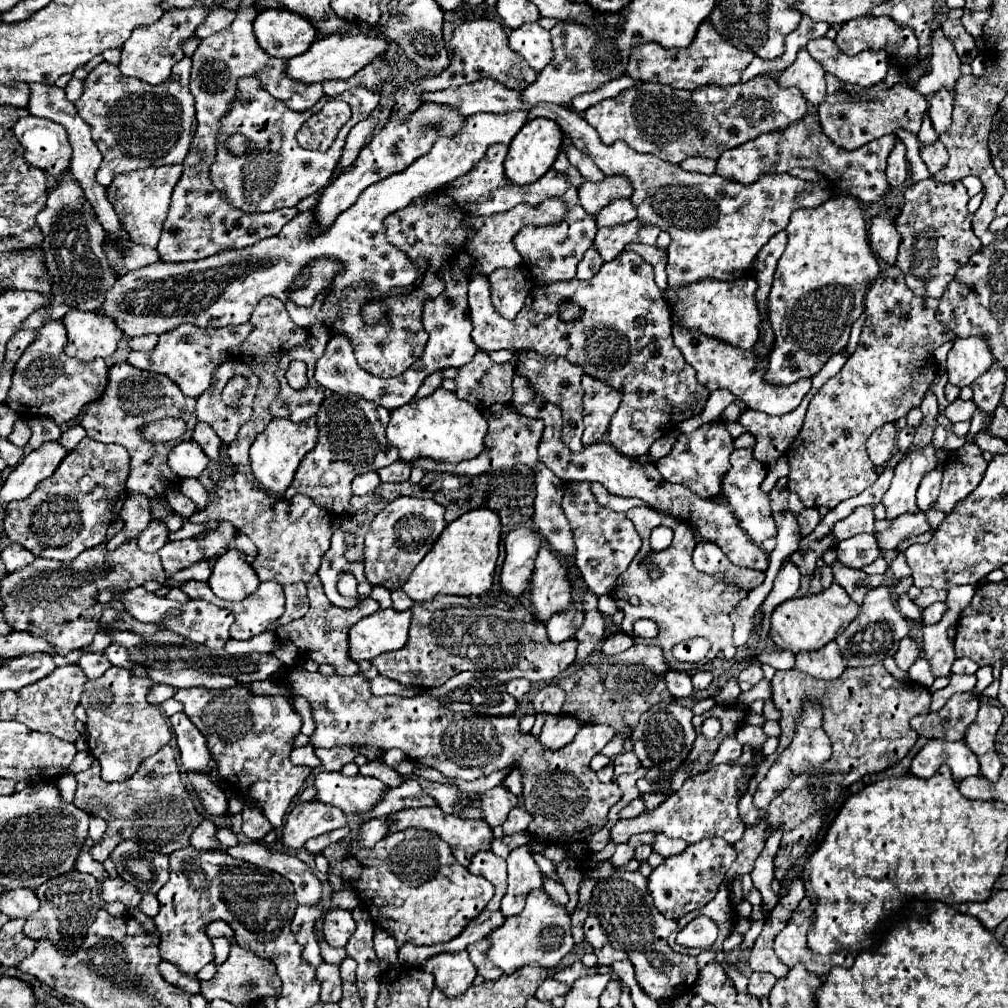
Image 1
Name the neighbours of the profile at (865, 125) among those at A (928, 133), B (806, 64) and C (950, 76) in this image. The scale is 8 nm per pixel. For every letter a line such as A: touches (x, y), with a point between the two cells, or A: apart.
A: touches (921, 122)
B: touches (825, 92)
C: touches (921, 93)

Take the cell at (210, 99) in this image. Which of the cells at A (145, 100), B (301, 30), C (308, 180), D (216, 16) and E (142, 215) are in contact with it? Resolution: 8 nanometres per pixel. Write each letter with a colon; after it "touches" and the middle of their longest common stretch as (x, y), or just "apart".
A: touches (193, 107)
B: touches (256, 37)
C: touches (215, 154)
D: touches (222, 29)
E: touches (169, 205)

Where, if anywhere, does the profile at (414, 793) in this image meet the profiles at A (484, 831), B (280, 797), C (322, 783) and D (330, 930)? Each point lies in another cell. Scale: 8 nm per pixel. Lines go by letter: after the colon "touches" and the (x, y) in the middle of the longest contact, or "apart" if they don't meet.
A: touches (412, 808)
B: apart
C: touches (378, 803)
D: apart

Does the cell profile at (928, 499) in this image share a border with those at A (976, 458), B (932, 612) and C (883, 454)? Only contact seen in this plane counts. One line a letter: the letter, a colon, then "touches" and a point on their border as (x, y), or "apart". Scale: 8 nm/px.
A: touches (940, 488)
B: apart
C: apart

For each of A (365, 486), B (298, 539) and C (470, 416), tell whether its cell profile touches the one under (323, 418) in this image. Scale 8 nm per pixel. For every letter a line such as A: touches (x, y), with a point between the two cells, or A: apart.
A: touches (360, 475)
B: touches (312, 500)
C: touches (388, 439)

